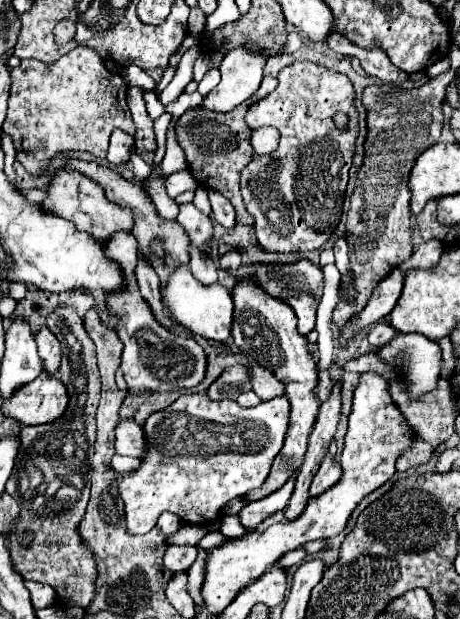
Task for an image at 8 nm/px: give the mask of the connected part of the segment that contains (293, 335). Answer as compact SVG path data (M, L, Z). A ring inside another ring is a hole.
M239 281L231 295L235 303L235 313L233 313L235 345L245 355L251 355L261 367L271 369L271 373L285 385L285 397L291 403L287 439L273 461L271 473L267 475L265 483L259 489L253 489L247 493L249 501L257 501L267 497L271 491L277 491L295 473L295 467L299 469L303 463L303 455L307 451L307 437L313 429L313 423L319 411L319 399L313 395L313 387L317 385L317 365L311 351L307 349L309 345L307 337L299 335L297 319L293 315L293 309L287 303L267 295L251 281Z

